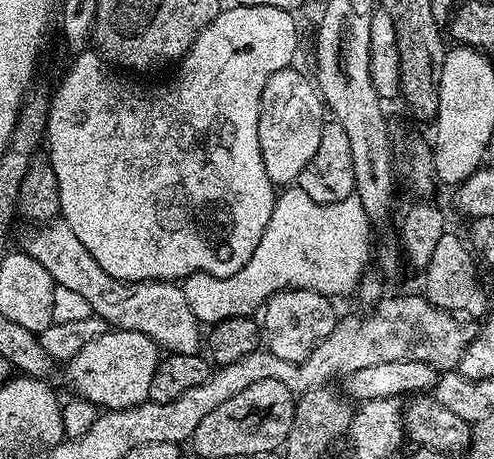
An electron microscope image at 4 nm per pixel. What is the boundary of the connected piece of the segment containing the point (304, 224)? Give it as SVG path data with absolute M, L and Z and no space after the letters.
M298 186L286 187L275 199L265 232L244 268L229 277L215 277L208 273L193 273L183 280L189 310L205 326L223 319L254 317L268 299L279 290L311 290L330 298L338 298L358 289L361 276L368 269L369 232L373 226L359 197L351 195L333 204L321 204L310 199Z

